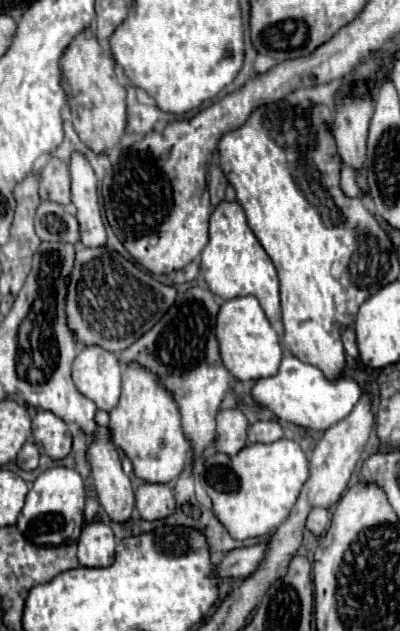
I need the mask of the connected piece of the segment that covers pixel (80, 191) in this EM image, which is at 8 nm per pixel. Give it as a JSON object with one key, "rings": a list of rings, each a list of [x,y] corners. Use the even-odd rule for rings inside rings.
{"rings":[[[82,153],[72,155],[70,179],[72,179],[72,203],[78,207],[76,217],[80,225],[80,243],[84,247],[104,247],[106,229],[98,207],[96,175]]]}

